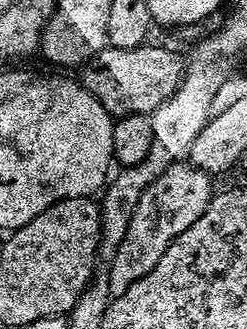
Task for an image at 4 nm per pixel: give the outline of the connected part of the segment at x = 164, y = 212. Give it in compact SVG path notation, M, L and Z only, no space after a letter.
M143 194L142 199L138 199L138 207L130 219L130 227L126 227L122 243L110 258L109 265L112 266L107 266L109 294L112 297L122 295L122 291L126 291L130 283L149 273L158 259L162 259L170 243L174 243L174 239L182 235L182 231L186 231L186 227L190 227L194 219L204 214L208 203L204 197L147 197Z

